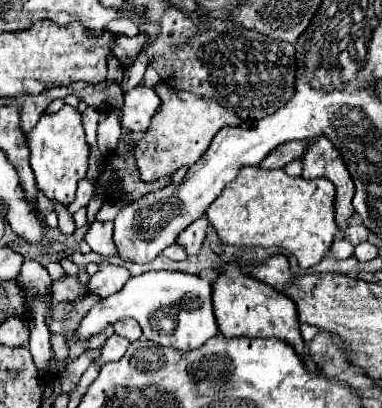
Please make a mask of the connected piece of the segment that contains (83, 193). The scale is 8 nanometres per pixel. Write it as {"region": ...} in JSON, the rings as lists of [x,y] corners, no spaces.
{"region":[[[82,180],[82,184],[78,186],[78,192],[76,192],[76,198],[74,198],[74,202],[68,206],[68,212],[70,214],[74,214],[76,210],[80,210],[82,206],[86,206],[88,202],[90,202],[90,198],[92,198],[92,192],[94,192],[94,184],[90,182],[90,180]]]}

